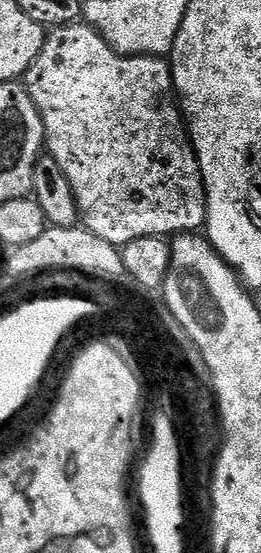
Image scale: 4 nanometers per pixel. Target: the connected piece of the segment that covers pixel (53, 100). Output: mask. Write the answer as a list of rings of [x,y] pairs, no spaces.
[[[86,23],[60,25],[52,28],[44,36],[43,46],[37,59],[33,59],[33,63],[26,71],[25,84],[28,95],[33,99],[37,111],[41,115],[46,152],[53,159],[57,159],[57,167],[61,167],[61,171],[65,171],[65,179],[69,179],[69,187],[73,187],[73,195],[77,199],[79,219],[83,228],[109,243],[124,247],[142,237],[167,239],[172,235],[191,235],[206,226],[207,186],[203,183],[203,172],[199,166],[195,149],[191,145],[191,138],[175,95],[170,60],[161,57],[126,57],[125,54],[109,47],[109,43],[105,43],[105,39],[92,25]]]

